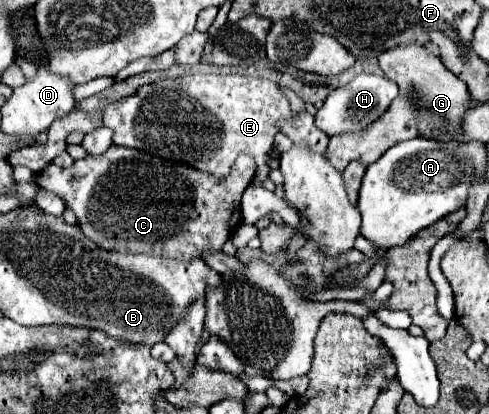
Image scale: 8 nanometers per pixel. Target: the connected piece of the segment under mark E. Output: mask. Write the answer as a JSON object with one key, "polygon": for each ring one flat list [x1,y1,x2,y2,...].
{"polygon":[[187,75,145,85,135,95,107,105,103,123,115,131,115,145,151,151,163,159,183,161,207,173,211,173,211,169,227,169,227,163,233,163,241,151,247,151,257,161,257,173,243,197,243,221,253,225,257,219,277,213,287,225,299,227,299,213,287,205,285,199,277,199,257,185,257,181,269,175,265,159,279,131,277,121,287,119,289,113,291,107,281,85,269,79,245,75]]}

